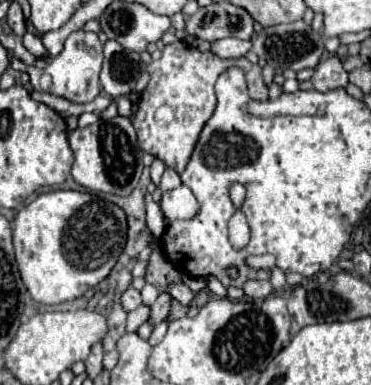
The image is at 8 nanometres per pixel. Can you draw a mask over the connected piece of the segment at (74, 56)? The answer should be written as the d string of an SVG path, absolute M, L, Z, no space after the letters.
M76 30L66 38L64 50L56 58L52 58L52 62L44 70L30 68L28 74L36 90L40 90L40 82L38 82L40 76L50 74L52 76L52 86L48 88L50 94L62 96L74 104L86 104L86 102L92 102L100 94L100 80L98 80L100 66L102 66L102 42L98 40L98 34Z

